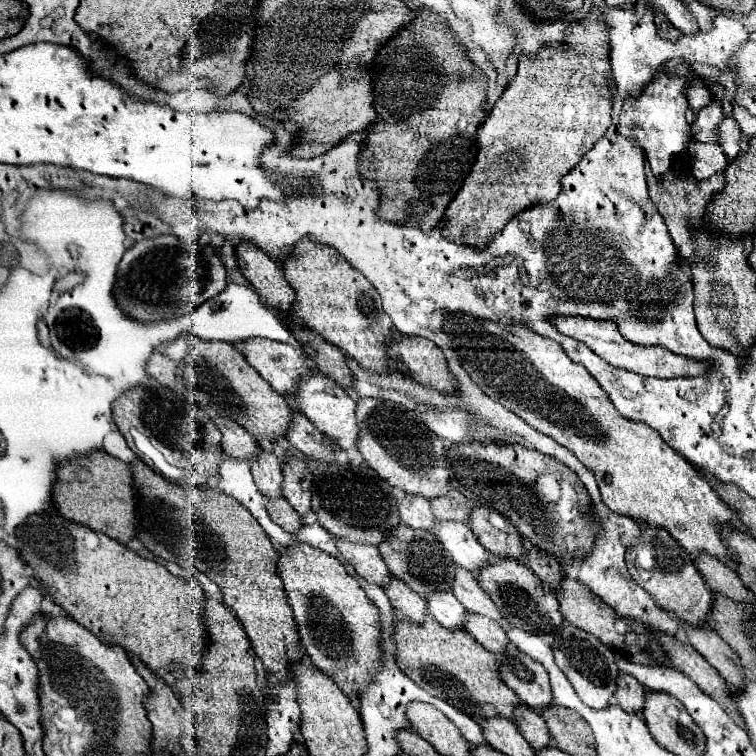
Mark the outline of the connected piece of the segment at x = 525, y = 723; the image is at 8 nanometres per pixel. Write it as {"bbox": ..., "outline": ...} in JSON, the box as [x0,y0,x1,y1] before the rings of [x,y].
{"bbox":[515,706,553,750],"outline":[[[521,706],[515,710],[515,718],[517,718],[517,728],[521,730],[521,734],[525,736],[525,740],[531,744],[533,750],[543,750],[547,746],[553,744],[553,738],[543,722],[541,716],[537,716],[537,712],[533,712],[529,706]]]}

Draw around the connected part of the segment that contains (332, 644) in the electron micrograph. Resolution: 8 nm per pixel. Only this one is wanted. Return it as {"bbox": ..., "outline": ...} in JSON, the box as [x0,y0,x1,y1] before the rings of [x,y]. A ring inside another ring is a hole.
{"bbox":[277,544,385,702],"outline":[[[307,544],[281,552],[277,570],[299,626],[301,644],[313,666],[325,672],[345,692],[345,696],[355,702],[361,698],[363,690],[371,684],[369,680],[375,678],[385,660],[377,606],[367,598],[359,582],[337,558]]]}

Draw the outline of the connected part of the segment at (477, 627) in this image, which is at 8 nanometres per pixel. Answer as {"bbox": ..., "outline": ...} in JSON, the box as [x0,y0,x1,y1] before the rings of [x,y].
{"bbox":[467,612,509,654],"outline":[[[469,612],[467,632],[493,654],[505,654],[509,650],[509,638],[505,636],[505,630],[497,626],[497,622],[489,622],[489,618],[479,618],[479,614]]]}

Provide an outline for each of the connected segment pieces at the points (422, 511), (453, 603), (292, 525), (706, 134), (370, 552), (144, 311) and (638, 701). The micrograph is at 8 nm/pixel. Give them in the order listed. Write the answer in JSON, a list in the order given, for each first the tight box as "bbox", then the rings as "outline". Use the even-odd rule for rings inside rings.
[{"bbox":[399,494,437,532],"outline":[[[405,494],[399,500],[399,516],[401,524],[411,528],[421,528],[427,532],[433,532],[437,526],[437,520],[431,512],[431,504],[427,498],[417,498],[411,494]]]},{"bbox":[427,594,467,630],"outline":[[[433,594],[433,598],[427,600],[431,616],[449,630],[465,630],[467,624],[467,610],[465,606],[451,594]]]},{"bbox":[267,498,303,534],"outline":[[[277,498],[277,500],[269,500],[267,504],[267,512],[271,516],[273,522],[277,522],[285,532],[289,534],[297,534],[303,526],[301,518],[297,516],[297,512],[289,506],[289,502],[285,498]]]},{"bbox":[691,100,725,142],"outline":[[[713,100],[697,114],[697,118],[691,126],[693,138],[699,142],[717,142],[719,140],[719,124],[723,118],[725,118],[725,112],[721,108],[721,102]]]},{"bbox":[335,540,391,588],"outline":[[[335,540],[339,552],[343,558],[355,568],[355,572],[365,578],[371,584],[377,584],[385,588],[391,580],[391,572],[387,564],[383,562],[379,550],[375,546],[365,546],[365,544],[353,544],[345,540]]]},{"bbox":[113,234,227,324],"outline":[[[167,234],[133,244],[117,266],[117,280],[113,296],[119,308],[133,320],[151,324],[159,320],[171,320],[189,314],[181,308],[197,308],[209,298],[219,296],[225,286],[227,272],[211,246],[183,244],[179,238]]]},{"bbox":[615,674,645,714],"outline":[[[619,674],[617,678],[617,692],[615,692],[615,702],[625,710],[625,712],[633,712],[639,714],[645,706],[645,688],[627,674]]]}]

